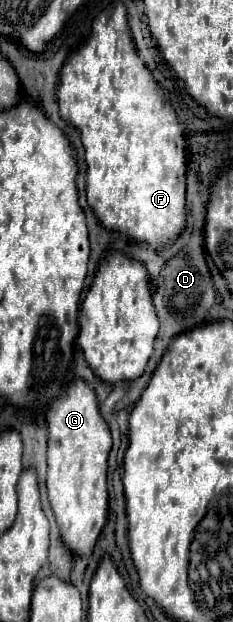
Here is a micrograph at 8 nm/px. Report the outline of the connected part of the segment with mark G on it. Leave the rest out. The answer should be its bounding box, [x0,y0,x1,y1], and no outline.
[46,381,112,557]

